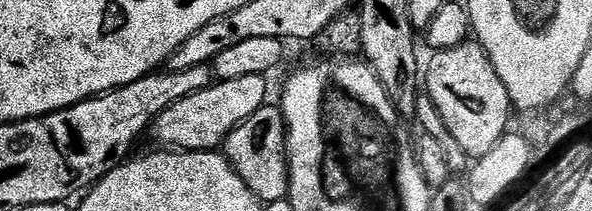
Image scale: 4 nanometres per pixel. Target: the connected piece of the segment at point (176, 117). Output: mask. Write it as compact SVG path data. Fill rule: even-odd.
M262 75L233 77L212 82L210 87L201 89L181 101L171 103L156 117L153 132L167 149L181 151L213 151L222 148L229 133L245 122L257 109L268 102L267 82Z

